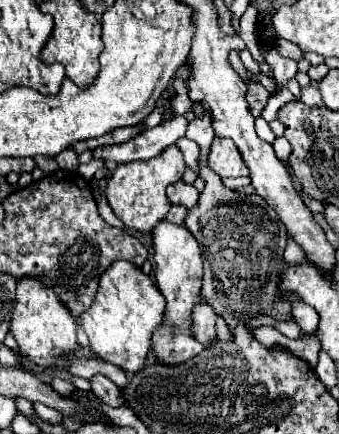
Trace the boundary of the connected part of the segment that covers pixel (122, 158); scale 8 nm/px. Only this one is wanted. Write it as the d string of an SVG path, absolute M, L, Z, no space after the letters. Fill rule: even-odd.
M174 117L170 121L160 123L158 127L152 127L138 137L130 139L128 143L122 145L110 145L110 147L98 147L94 149L94 159L104 159L104 161L114 161L114 163L130 163L130 161L140 161L140 159L152 159L166 151L172 143L184 137L188 127L186 117Z

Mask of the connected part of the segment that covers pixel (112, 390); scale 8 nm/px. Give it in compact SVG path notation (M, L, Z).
M94 375L90 383L92 383L92 393L104 405L110 405L110 407L122 407L124 405L124 397L120 395L118 387L110 379L106 379L104 375Z

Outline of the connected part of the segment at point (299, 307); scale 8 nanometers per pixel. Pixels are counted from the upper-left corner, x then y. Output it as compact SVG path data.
M288 291L286 297L292 305L292 317L298 323L298 327L304 331L304 335L312 333L318 327L318 313L312 307L308 307L302 299L296 299L296 293Z

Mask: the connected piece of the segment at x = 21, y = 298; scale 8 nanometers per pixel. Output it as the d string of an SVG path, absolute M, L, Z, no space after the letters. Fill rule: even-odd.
M32 277L18 281L16 307L10 325L10 333L18 343L18 355L28 357L40 367L52 367L60 359L68 359L80 347L76 341L76 327L76 319L42 281Z

